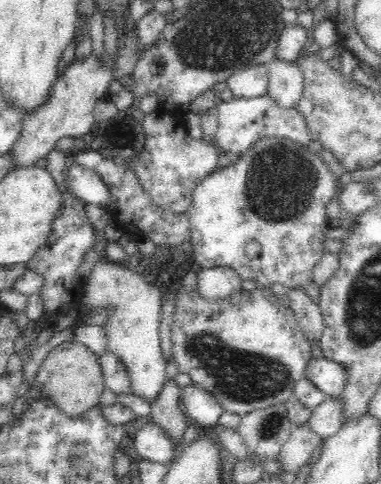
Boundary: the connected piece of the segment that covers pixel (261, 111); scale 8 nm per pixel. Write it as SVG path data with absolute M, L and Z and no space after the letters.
M268 93L261 97L233 98L228 103L218 102L216 106L218 115L218 128L215 134L215 145L220 152L231 158L236 158L246 153L252 145L263 138L286 138L296 144L306 145L312 137L308 132L308 124L302 118L297 108L284 109Z

